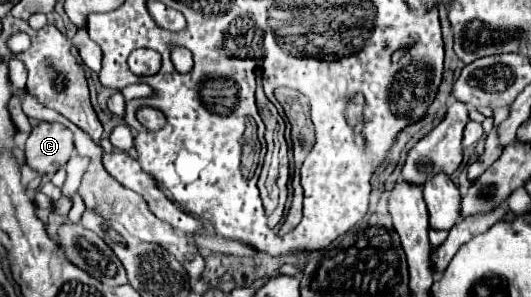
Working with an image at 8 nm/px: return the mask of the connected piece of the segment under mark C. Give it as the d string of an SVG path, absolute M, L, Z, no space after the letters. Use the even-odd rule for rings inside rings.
M39 123L25 141L27 165L41 175L55 175L73 153L73 133L61 123Z

